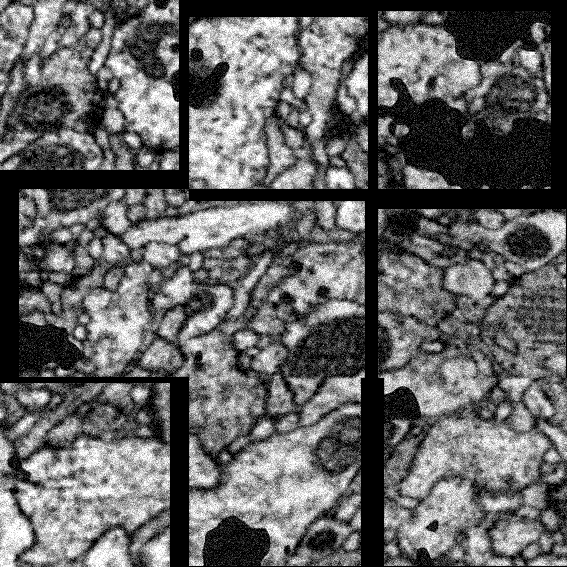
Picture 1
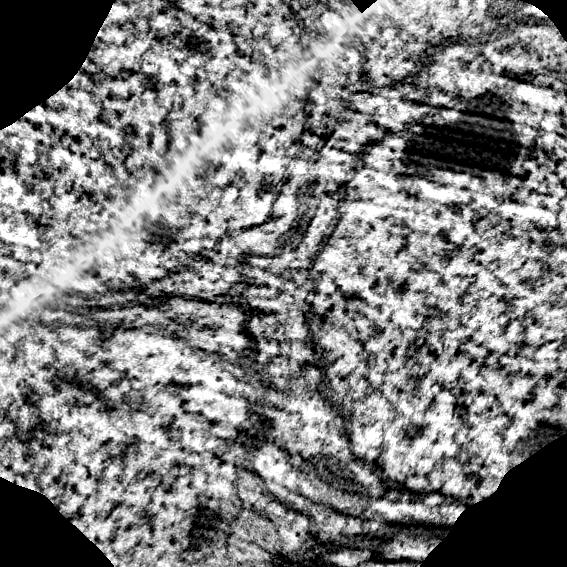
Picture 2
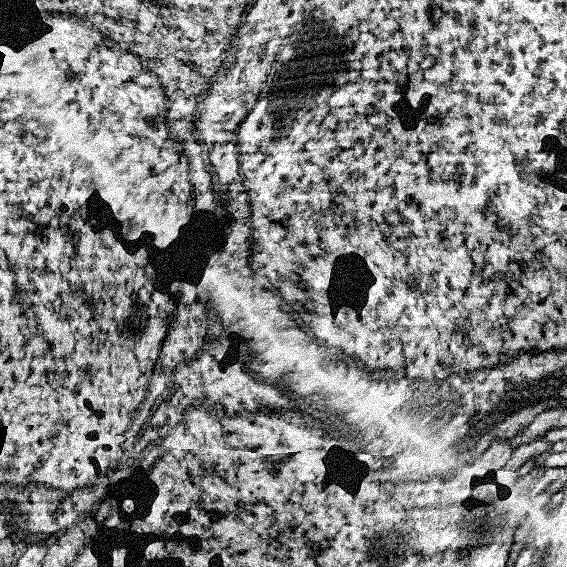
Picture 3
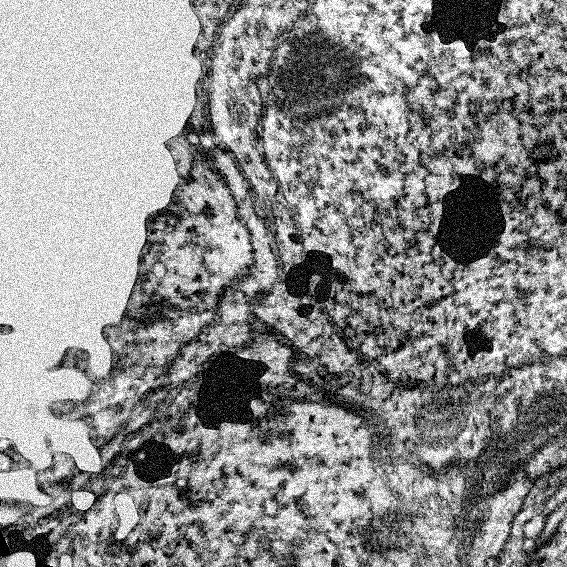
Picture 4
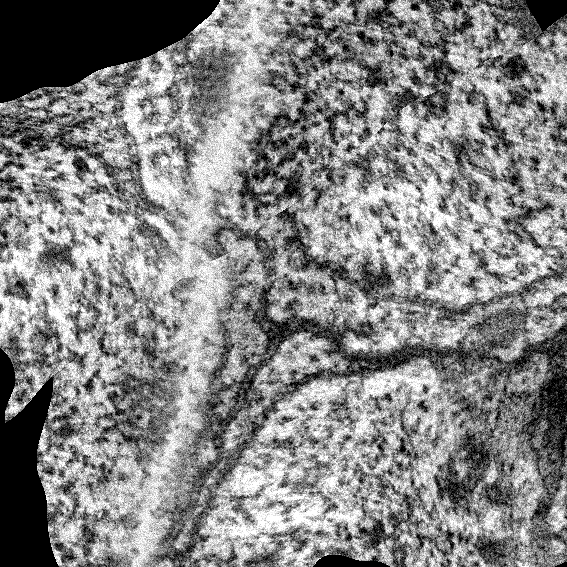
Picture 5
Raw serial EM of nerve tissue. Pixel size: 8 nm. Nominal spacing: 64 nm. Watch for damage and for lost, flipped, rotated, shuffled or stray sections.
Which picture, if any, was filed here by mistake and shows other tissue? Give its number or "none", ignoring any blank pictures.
1

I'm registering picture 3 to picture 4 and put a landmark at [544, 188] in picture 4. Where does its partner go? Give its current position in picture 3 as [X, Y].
[504, 168]

